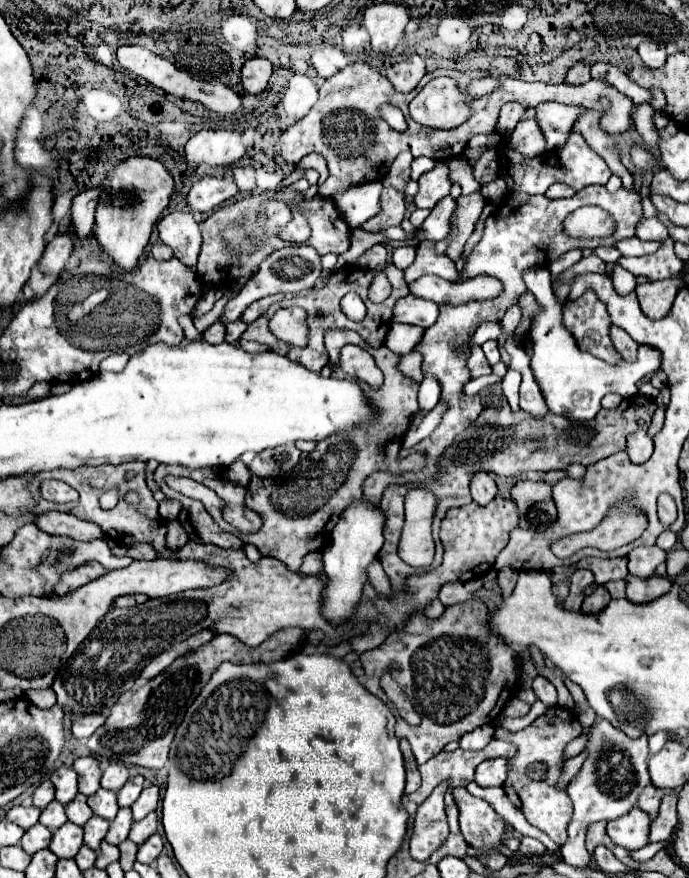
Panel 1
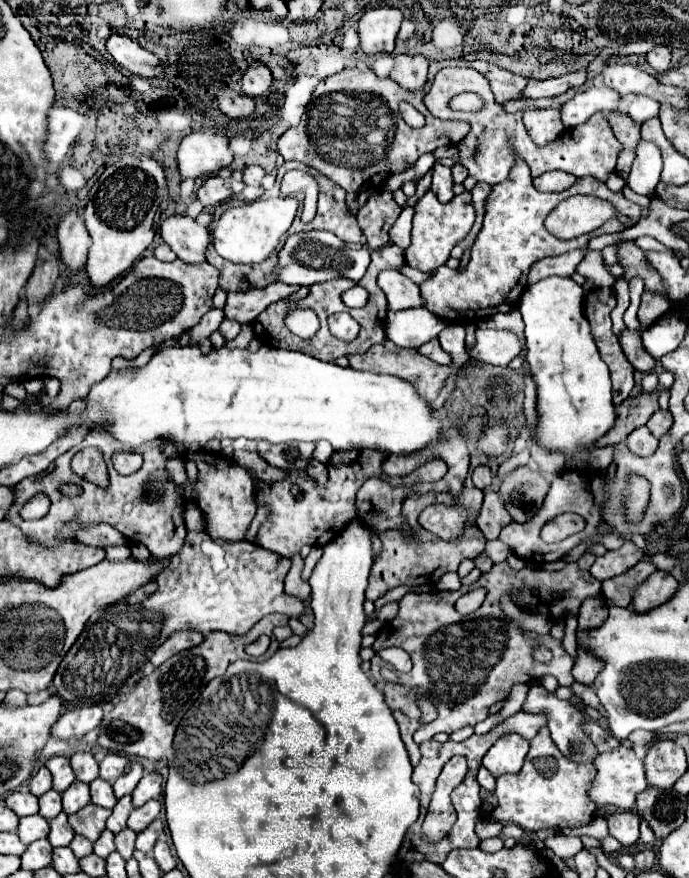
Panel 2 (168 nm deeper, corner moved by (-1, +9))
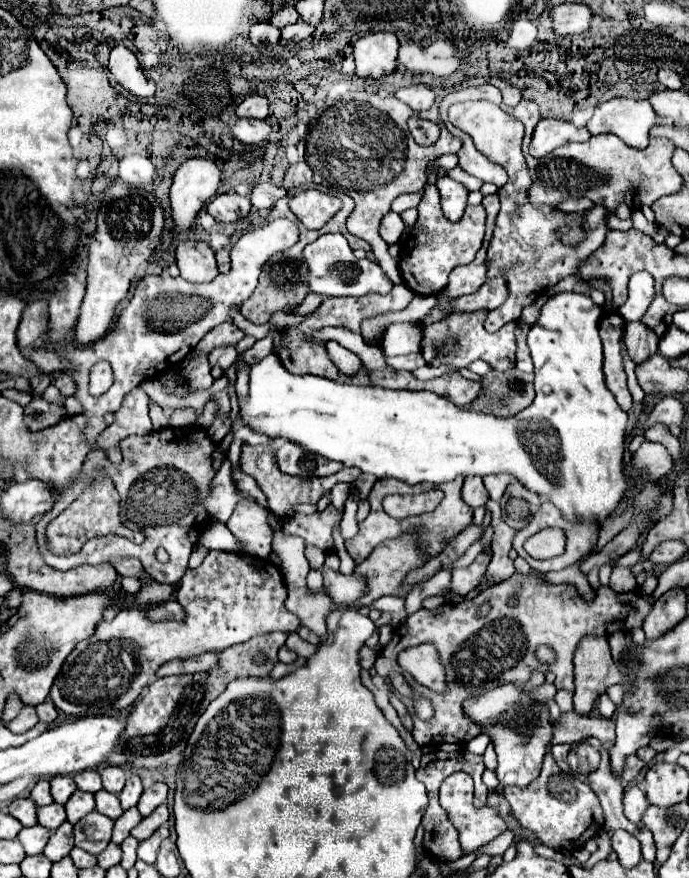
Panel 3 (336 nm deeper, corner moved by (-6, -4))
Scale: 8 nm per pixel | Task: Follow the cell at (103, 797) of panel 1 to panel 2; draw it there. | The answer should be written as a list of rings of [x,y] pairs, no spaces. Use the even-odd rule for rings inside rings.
[[[95,779],[91,783],[91,803],[105,807],[105,809],[113,809],[117,803],[117,797],[113,795],[111,783],[107,783],[103,779]]]

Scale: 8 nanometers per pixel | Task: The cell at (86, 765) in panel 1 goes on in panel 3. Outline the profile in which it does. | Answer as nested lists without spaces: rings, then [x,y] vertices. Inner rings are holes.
[[[84,770],[84,772],[78,772],[74,774],[74,782],[80,790],[84,792],[98,792],[102,790],[102,782],[100,782],[100,774],[96,770]]]

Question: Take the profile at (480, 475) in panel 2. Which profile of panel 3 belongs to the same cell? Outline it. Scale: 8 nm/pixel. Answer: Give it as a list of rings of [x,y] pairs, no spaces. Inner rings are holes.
[[[472,476],[472,478],[466,478],[464,480],[464,486],[462,486],[462,498],[468,506],[472,508],[478,508],[478,506],[484,506],[486,500],[490,498],[484,484],[482,484],[482,478],[480,476]]]

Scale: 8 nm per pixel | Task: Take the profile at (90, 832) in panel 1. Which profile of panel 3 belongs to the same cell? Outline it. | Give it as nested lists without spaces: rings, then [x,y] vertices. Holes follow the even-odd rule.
[[[90,812],[86,818],[82,818],[74,826],[74,840],[76,846],[90,852],[90,854],[100,854],[108,844],[112,836],[112,820],[106,818],[100,812]]]

